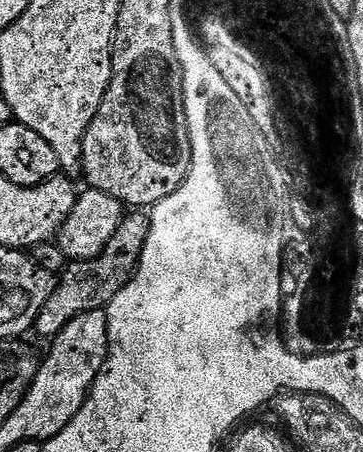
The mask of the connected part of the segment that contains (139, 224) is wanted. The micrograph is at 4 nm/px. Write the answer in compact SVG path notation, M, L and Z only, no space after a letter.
M129 214L121 221L119 230L115 230L111 242L99 254L99 258L90 260L75 260L60 273L59 279L53 285L51 298L39 310L35 332L46 338L58 336L71 322L71 318L79 318L79 314L87 314L91 310L108 309L110 302L123 290L123 286L129 281L137 265L141 263L143 246L147 242L149 233L149 216L145 214Z

